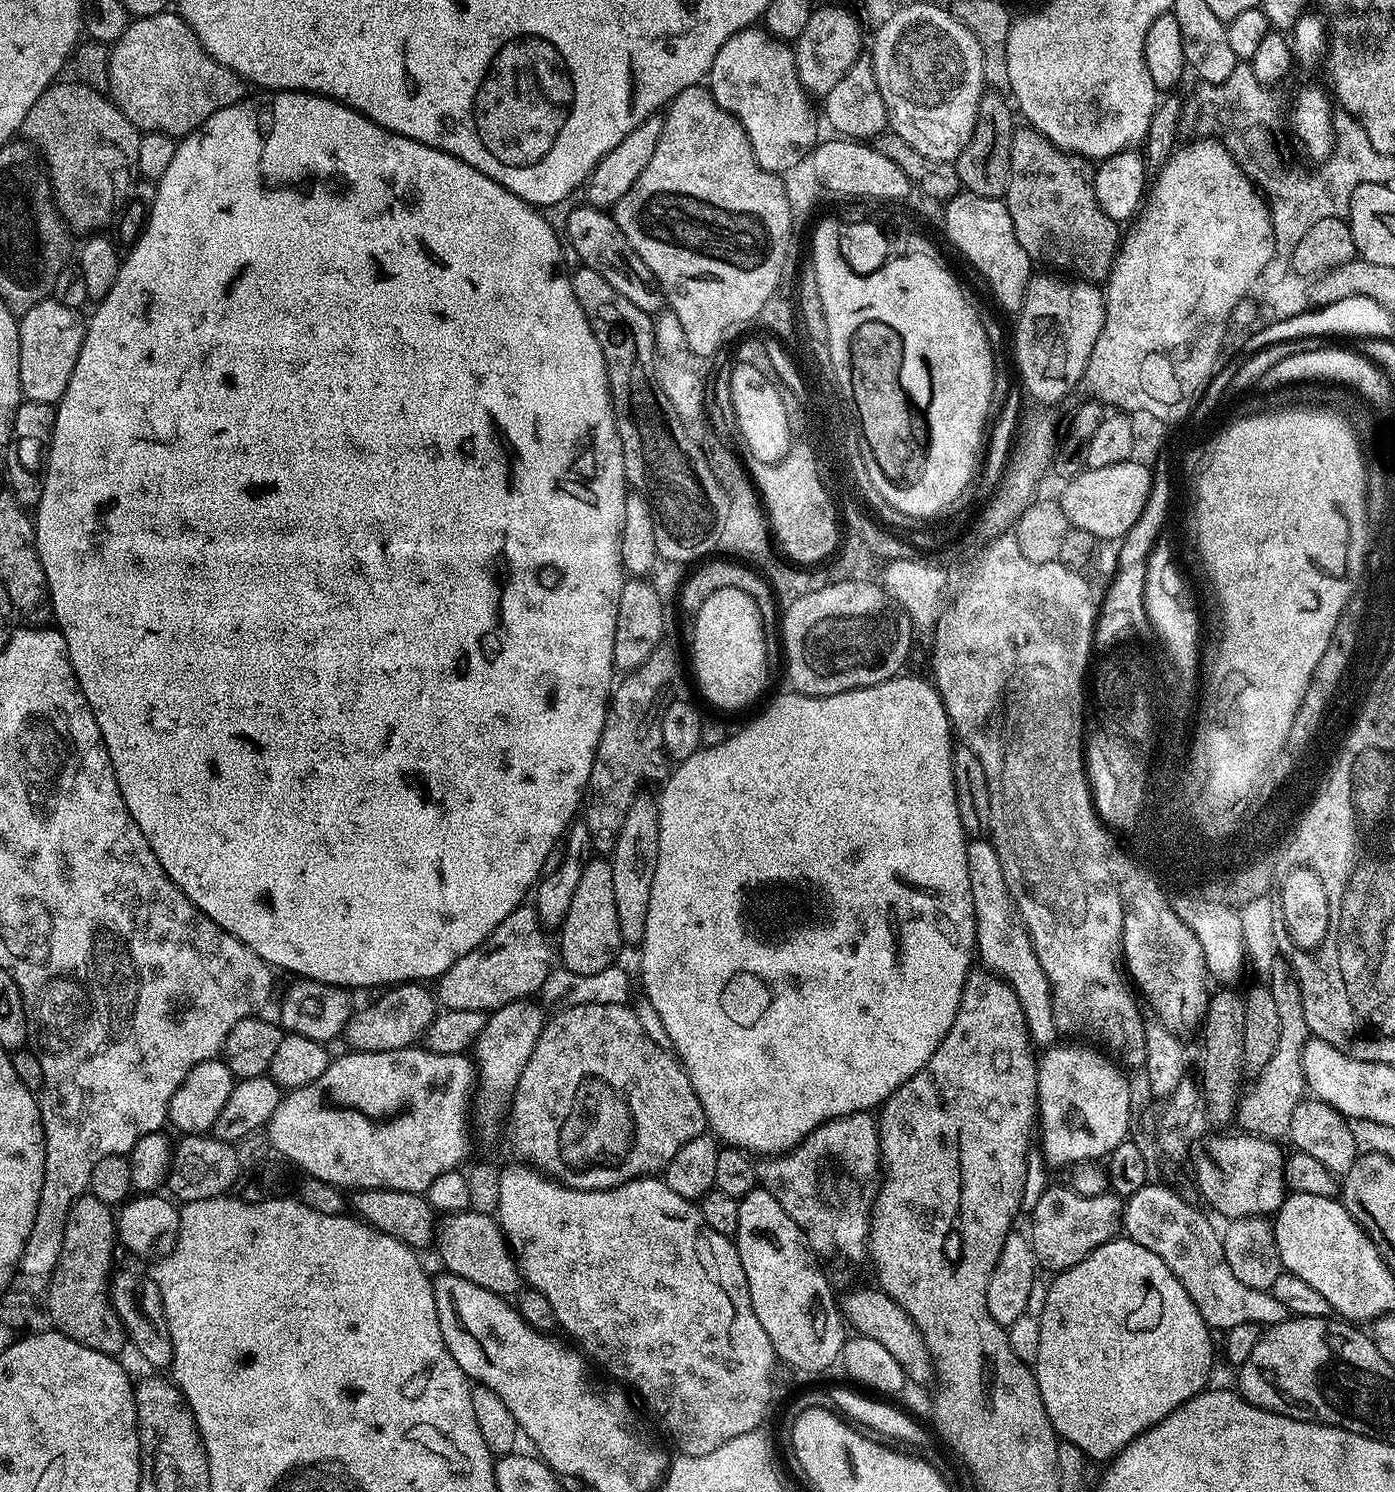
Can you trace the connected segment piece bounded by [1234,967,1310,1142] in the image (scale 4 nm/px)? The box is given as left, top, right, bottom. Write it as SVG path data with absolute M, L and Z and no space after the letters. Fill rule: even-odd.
M1287 967L1280 968L1273 974L1270 987L1278 1009L1278 1046L1270 1062L1266 1062L1262 1071L1255 1073L1253 1080L1256 1081L1249 1086L1248 1093L1246 1088L1243 1095L1239 1097L1234 1120L1235 1123L1240 1123L1241 1133L1276 1142L1287 1137L1290 1118L1294 1118L1294 1110L1306 1096L1302 1052L1310 1039L1310 1033L1303 1013L1300 984Z

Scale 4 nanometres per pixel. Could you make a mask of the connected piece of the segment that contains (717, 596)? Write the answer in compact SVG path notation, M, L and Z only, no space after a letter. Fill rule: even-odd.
M727 588L714 590L700 609L694 613L696 625L692 628L692 668L696 671L696 684L700 692L716 708L744 708L760 696L768 680L770 665L766 658L764 623L758 614L758 606L750 594L742 590Z

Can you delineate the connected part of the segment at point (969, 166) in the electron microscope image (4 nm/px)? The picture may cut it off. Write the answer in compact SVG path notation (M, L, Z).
M988 90L978 102L978 118L974 122L974 134L970 134L970 142L966 142L966 146L956 155L954 161L956 173L965 192L973 192L986 198L1000 198L1008 191L1014 108L1007 99L1006 101L1004 99L1001 93Z

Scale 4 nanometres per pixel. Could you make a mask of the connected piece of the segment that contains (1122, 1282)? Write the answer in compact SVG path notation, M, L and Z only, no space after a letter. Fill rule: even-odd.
M1113 1238L1098 1246L1082 1262L1070 1266L1064 1272L1055 1273L1051 1277L1052 1285L1044 1296L1044 1305L1040 1308L1040 1341L1036 1344L1036 1364L1034 1371L1038 1390L1042 1394L1042 1402L1046 1406L1046 1414L1050 1418L1052 1428L1063 1443L1078 1446L1094 1462L1111 1461L1134 1438L1138 1438L1146 1430L1150 1430L1158 1422L1162 1422L1178 1406L1182 1406L1190 1398L1209 1387L1208 1375L1212 1372L1212 1336L1208 1324L1198 1314L1198 1306L1186 1294L1182 1282L1174 1278L1170 1266L1158 1258L1146 1246L1138 1246L1138 1242L1127 1238Z

